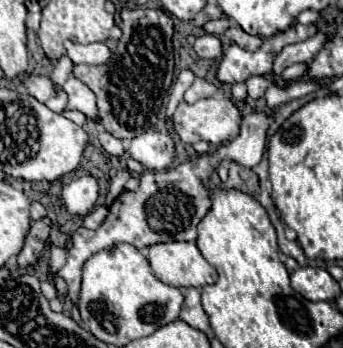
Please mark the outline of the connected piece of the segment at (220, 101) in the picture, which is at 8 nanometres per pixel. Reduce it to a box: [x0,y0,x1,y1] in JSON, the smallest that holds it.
[173,96,241,146]

